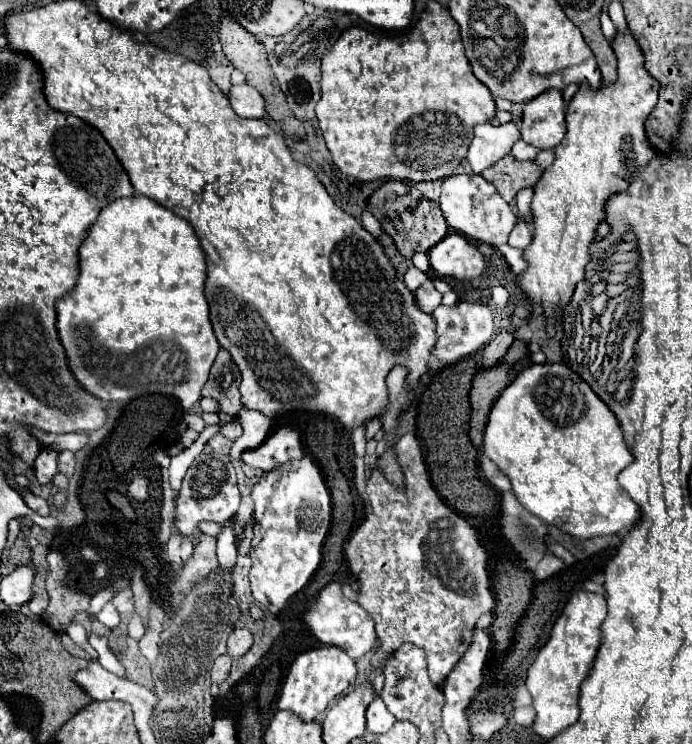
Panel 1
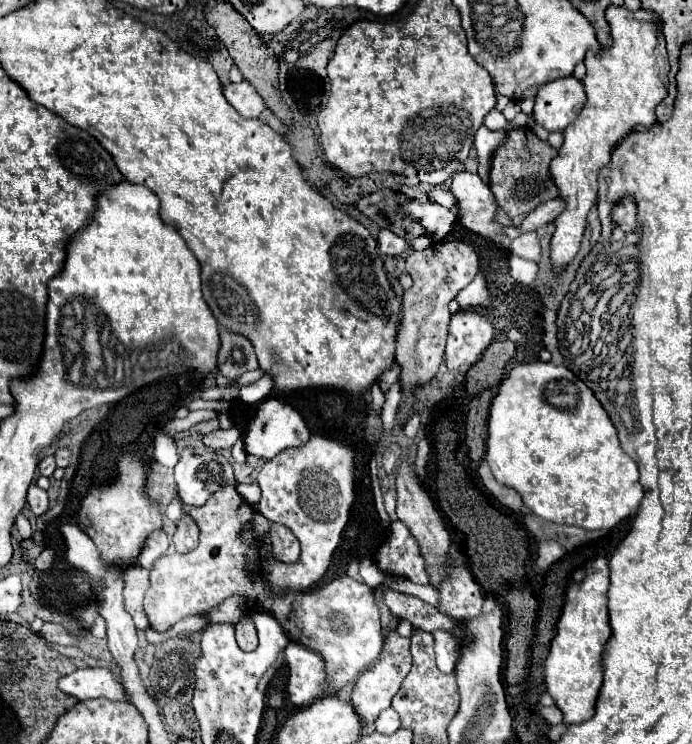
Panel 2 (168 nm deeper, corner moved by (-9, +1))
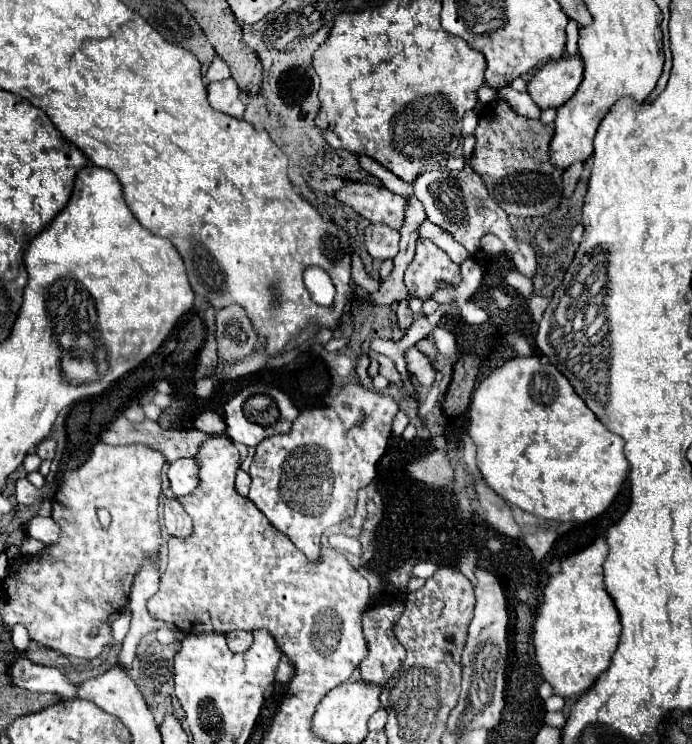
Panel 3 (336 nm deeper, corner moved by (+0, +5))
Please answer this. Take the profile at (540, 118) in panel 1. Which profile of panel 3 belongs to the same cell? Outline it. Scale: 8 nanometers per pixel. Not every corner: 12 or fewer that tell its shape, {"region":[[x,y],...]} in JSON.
{"region":[[580,55],[548,61],[528,81],[538,107],[560,107],[582,83]]}

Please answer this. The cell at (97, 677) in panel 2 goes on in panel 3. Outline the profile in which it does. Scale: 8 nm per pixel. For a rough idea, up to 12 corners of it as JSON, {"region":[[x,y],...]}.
{"region":[[24,625],[14,627],[16,657],[10,679],[38,693],[76,697],[76,685],[60,669],[36,665],[26,657],[30,645]]}

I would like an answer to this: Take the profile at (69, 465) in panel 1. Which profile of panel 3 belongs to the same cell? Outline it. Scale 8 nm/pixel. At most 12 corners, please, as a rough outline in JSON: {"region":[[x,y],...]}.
{"region":[[44,439],[36,447],[36,455],[52,459],[56,451],[54,439]]}

